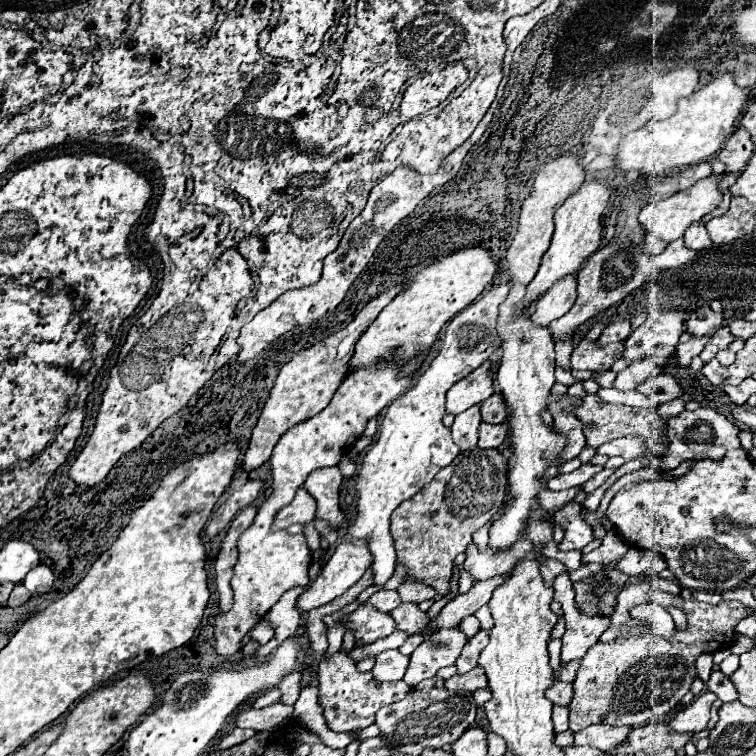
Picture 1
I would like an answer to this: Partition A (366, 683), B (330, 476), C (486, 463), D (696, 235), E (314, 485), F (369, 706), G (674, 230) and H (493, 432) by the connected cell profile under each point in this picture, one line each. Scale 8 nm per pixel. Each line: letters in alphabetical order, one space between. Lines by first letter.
A F
B E
C
D
G
H

